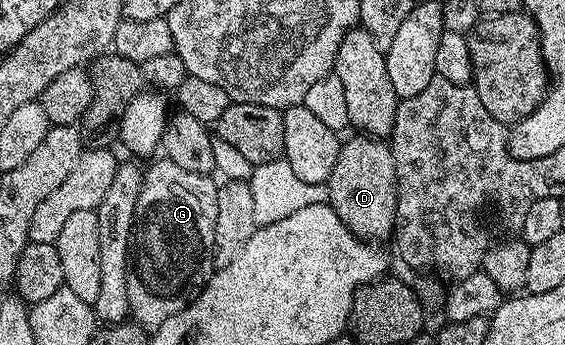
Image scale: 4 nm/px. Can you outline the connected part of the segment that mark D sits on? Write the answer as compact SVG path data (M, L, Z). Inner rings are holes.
M353 134L353 137L351 137L350 140L346 139L339 150L339 158L335 158L335 170L331 170L327 183L329 185L328 205L335 210L335 214L339 214L339 218L343 222L343 226L347 226L347 230L351 230L359 239L366 242L378 242L377 240L385 240L388 236L390 239L390 237L394 235L395 225L397 223L397 179L395 178L395 158L391 154L388 143L386 143L384 139L364 134Z

